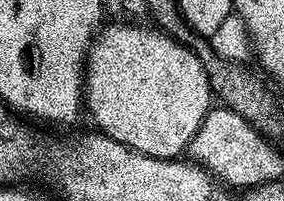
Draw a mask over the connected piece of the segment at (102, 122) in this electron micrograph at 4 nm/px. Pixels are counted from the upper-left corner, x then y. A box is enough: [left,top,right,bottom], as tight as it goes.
[84,22,212,160]

